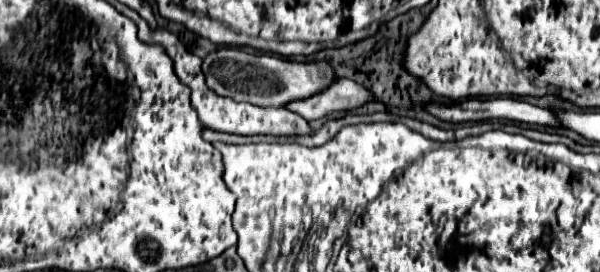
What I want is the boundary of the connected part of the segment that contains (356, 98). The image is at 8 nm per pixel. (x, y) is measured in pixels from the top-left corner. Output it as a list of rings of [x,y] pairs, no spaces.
[[[340,78],[336,80],[326,92],[318,96],[310,96],[306,100],[288,104],[288,110],[300,114],[306,120],[318,120],[324,116],[332,116],[336,112],[350,112],[366,102],[370,102],[374,94],[364,88],[362,84],[356,84],[354,80]]]

